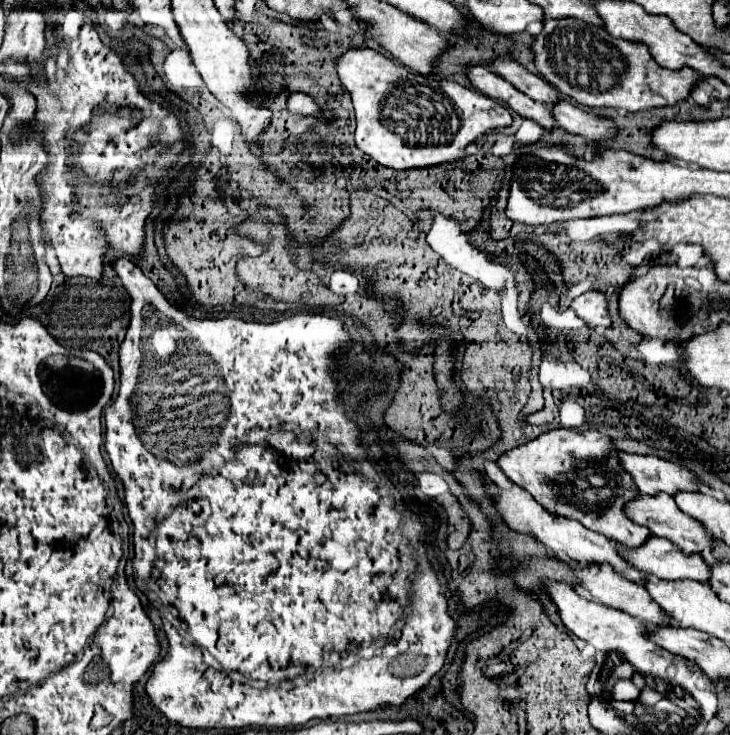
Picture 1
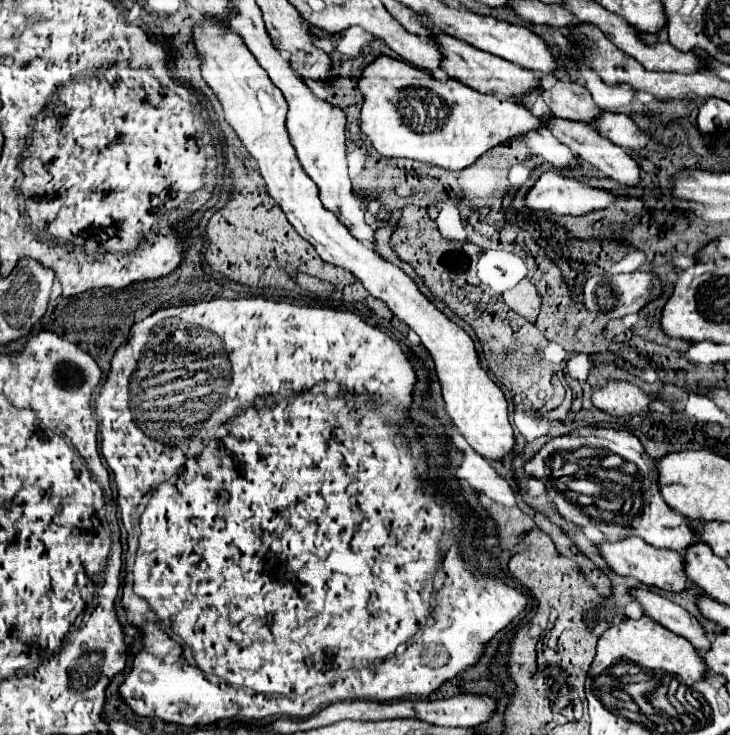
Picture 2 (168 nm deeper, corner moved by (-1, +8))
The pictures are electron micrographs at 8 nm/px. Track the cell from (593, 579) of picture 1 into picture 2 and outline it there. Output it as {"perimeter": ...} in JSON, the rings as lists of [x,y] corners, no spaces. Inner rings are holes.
{"perimeter":[[[633,590],[631,594],[637,598],[639,604],[643,604],[649,618],[657,620],[661,626],[675,632],[677,636],[687,638],[697,650],[709,650],[711,640],[707,638],[707,632],[685,608],[651,590]]]}

